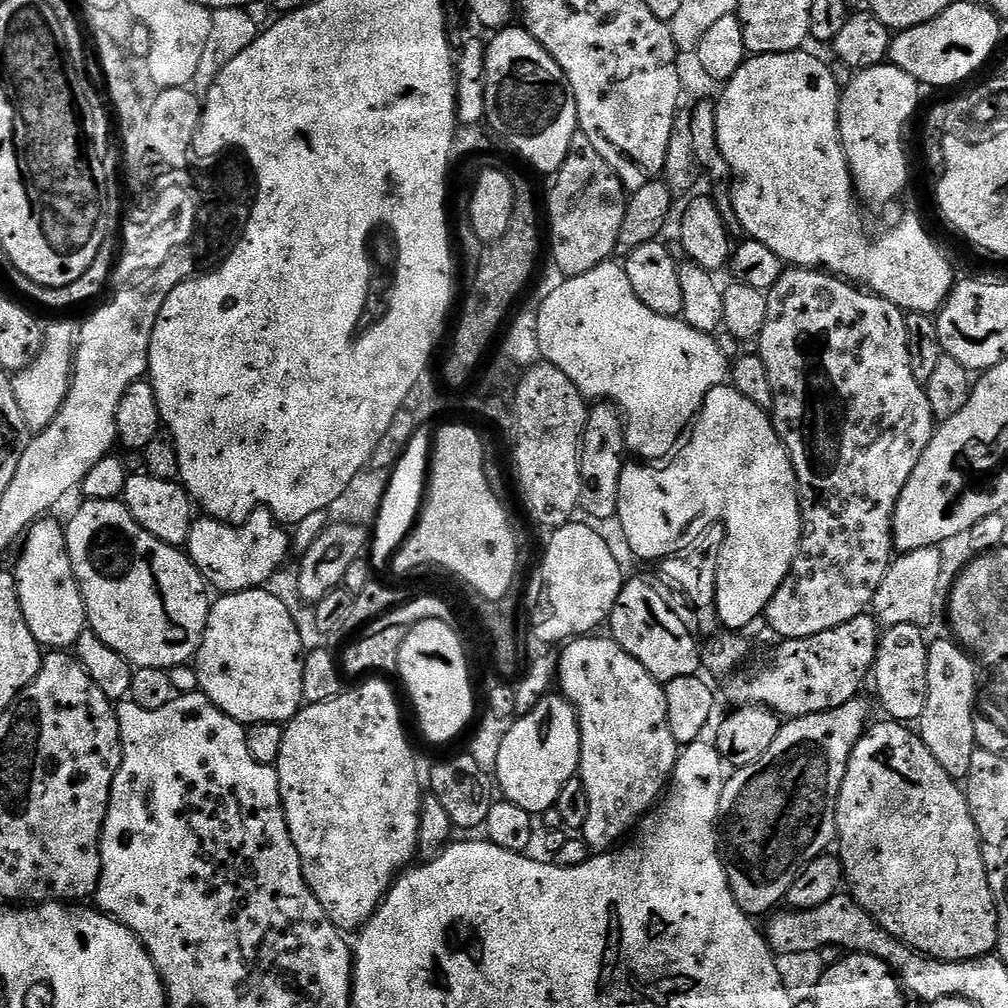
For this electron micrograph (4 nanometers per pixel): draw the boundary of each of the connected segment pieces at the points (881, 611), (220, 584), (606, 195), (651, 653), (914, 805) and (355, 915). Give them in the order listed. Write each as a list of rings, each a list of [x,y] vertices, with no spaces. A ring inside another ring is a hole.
[[[933,546],[913,552],[901,552],[893,559],[870,605],[875,619],[885,629],[903,624],[925,626],[924,624],[931,622],[932,615],[936,612],[936,595],[941,591],[938,586],[939,552],[939,547]]]
[[[259,507],[245,524],[224,524],[211,518],[193,519],[186,551],[196,569],[217,593],[263,588],[288,560],[294,548],[289,529],[268,508]]]
[[[583,134],[577,135],[574,141],[575,147],[569,152],[566,162],[560,167],[560,171],[555,173],[554,180],[556,185],[548,192],[548,220],[546,216],[546,224],[552,227],[552,260],[551,263],[561,269],[565,277],[577,276],[578,274],[586,274],[586,270],[594,270],[594,266],[605,263],[609,259],[608,255],[616,252],[616,243],[618,242],[618,234],[622,230],[622,218],[626,214],[626,193],[624,191],[624,183],[616,176],[616,171],[608,165],[596,152],[595,148],[589,146],[589,142]]]
[[[625,579],[624,588],[618,594],[618,602],[614,602],[614,610],[608,615],[606,624],[612,627],[611,639],[622,646],[630,658],[638,658],[648,673],[663,685],[674,678],[695,676],[701,671],[701,641],[696,641],[687,622],[664,601],[663,594],[655,592],[644,580]]]
[[[891,718],[881,719],[881,724],[876,724],[873,726],[865,727],[864,732],[860,735],[860,741],[854,746],[854,750],[850,754],[848,759],[848,765],[846,766],[846,774],[844,775],[844,781],[840,787],[840,793],[836,799],[836,835],[835,839],[840,840],[840,849],[838,849],[838,855],[840,858],[840,863],[844,866],[844,878],[847,887],[852,887],[850,889],[850,895],[852,899],[859,902],[861,906],[864,907],[864,911],[868,912],[870,915],[876,919],[877,922],[894,938],[898,938],[907,944],[909,948],[912,948],[915,952],[920,953],[921,956],[932,956],[936,960],[973,960],[979,956],[990,956],[997,951],[997,944],[999,942],[999,914],[996,909],[996,899],[992,897],[992,891],[988,885],[988,875],[984,869],[984,859],[982,858],[982,850],[980,849],[980,835],[976,829],[976,823],[974,818],[970,814],[970,806],[968,805],[968,797],[966,795],[965,789],[961,787],[957,781],[953,780],[950,774],[946,774],[946,770],[942,770],[942,766],[938,766],[938,762],[934,758],[934,754],[930,754],[930,750],[925,746],[923,740],[920,739],[919,735],[915,731],[912,732],[911,727],[905,726],[903,723],[897,722]]]
[[[368,678],[330,701],[305,703],[296,717],[283,725],[282,754],[274,765],[286,826],[298,850],[304,881],[333,926],[341,930],[359,930],[368,923],[397,876],[413,863],[412,855],[418,852],[420,776],[400,721],[400,704],[384,680]]]

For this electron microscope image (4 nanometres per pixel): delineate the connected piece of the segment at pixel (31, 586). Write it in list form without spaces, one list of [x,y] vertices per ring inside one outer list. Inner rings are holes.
[[[41,518],[28,529],[23,537],[24,549],[20,561],[14,567],[18,602],[30,626],[30,634],[48,650],[68,650],[76,645],[78,638],[88,628],[88,615],[84,599],[74,574],[74,566],[68,553],[68,534],[63,523]]]

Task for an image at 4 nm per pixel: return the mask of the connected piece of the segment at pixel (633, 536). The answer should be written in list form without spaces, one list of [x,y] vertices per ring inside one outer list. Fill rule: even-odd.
[[[727,383],[719,384],[717,388],[710,390],[710,394],[706,394],[704,407],[697,412],[696,419],[692,421],[686,439],[679,445],[675,455],[663,466],[644,466],[641,472],[636,472],[632,462],[625,463],[620,475],[618,492],[618,510],[616,511],[616,516],[618,521],[620,520],[620,528],[624,531],[624,540],[628,543],[629,550],[640,560],[659,562],[666,559],[667,556],[673,556],[675,552],[682,550],[687,545],[687,538],[692,535],[692,524],[708,524],[708,520],[716,520],[716,516],[724,516],[724,520],[728,520],[728,533],[726,533],[725,542],[721,548],[721,557],[728,558],[728,556],[732,556],[733,564],[728,568],[728,576],[721,575],[716,586],[716,599],[714,601],[716,616],[728,627],[725,629],[741,630],[749,626],[754,618],[767,613],[770,598],[776,593],[778,586],[782,586],[782,582],[787,578],[789,570],[792,569],[796,553],[800,551],[801,522],[800,493],[796,483],[796,471],[786,446],[780,441],[780,436],[776,433],[774,425],[772,425],[772,417],[765,409],[754,406],[754,402],[750,402],[750,398],[742,395],[737,388],[733,388]]]

